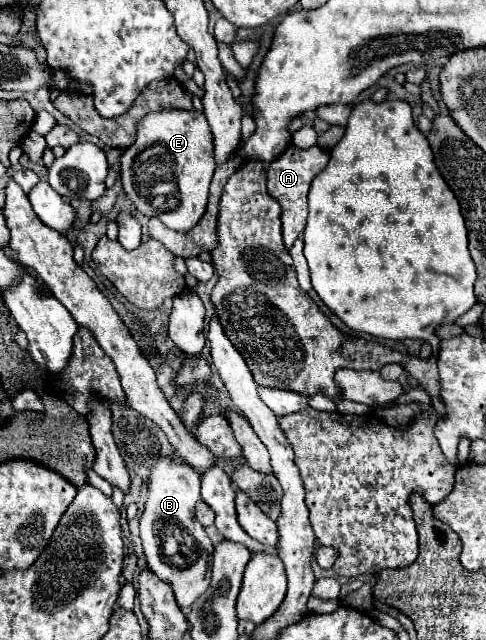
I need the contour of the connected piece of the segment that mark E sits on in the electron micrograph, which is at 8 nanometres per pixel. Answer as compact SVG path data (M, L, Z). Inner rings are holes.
M160 109L148 113L136 125L136 141L120 155L122 189L134 211L158 217L174 231L192 229L204 215L214 169L212 133L204 113L194 109Z

